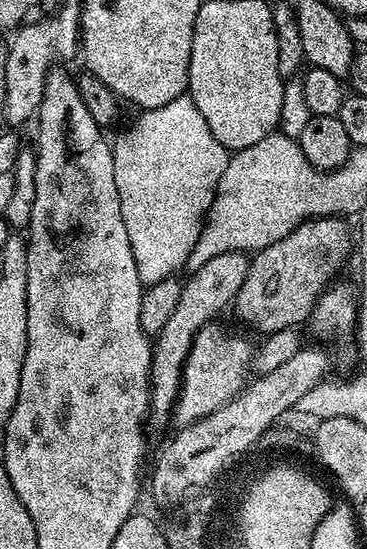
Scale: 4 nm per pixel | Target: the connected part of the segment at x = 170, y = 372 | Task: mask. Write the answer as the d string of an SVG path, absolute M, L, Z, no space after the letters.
M245 251L222 252L222 256L214 256L214 260L206 260L202 268L191 271L183 279L178 304L171 314L166 328L155 335L152 347L152 367L148 373L148 418L156 426L164 426L172 418L172 410L176 407L176 397L180 395L180 381L184 375L186 356L194 344L194 336L203 326L213 321L224 309L231 307L238 296L238 288L246 281L246 272L250 258Z

